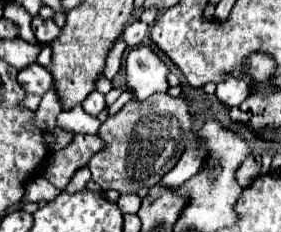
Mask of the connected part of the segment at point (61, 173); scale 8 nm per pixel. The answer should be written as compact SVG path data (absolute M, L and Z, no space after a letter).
M74 135L72 143L48 157L46 179L60 191L68 185L76 169L88 165L88 159L104 147L98 135Z

